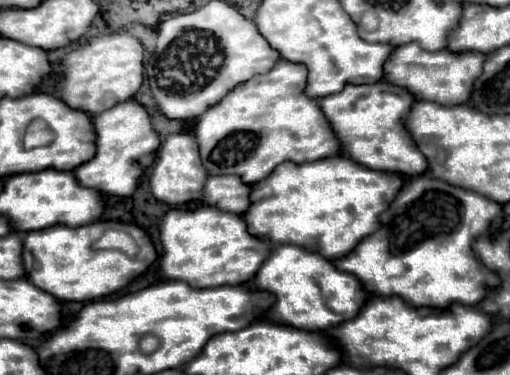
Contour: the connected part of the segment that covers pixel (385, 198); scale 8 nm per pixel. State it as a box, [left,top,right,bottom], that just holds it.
[242,156,404,260]

